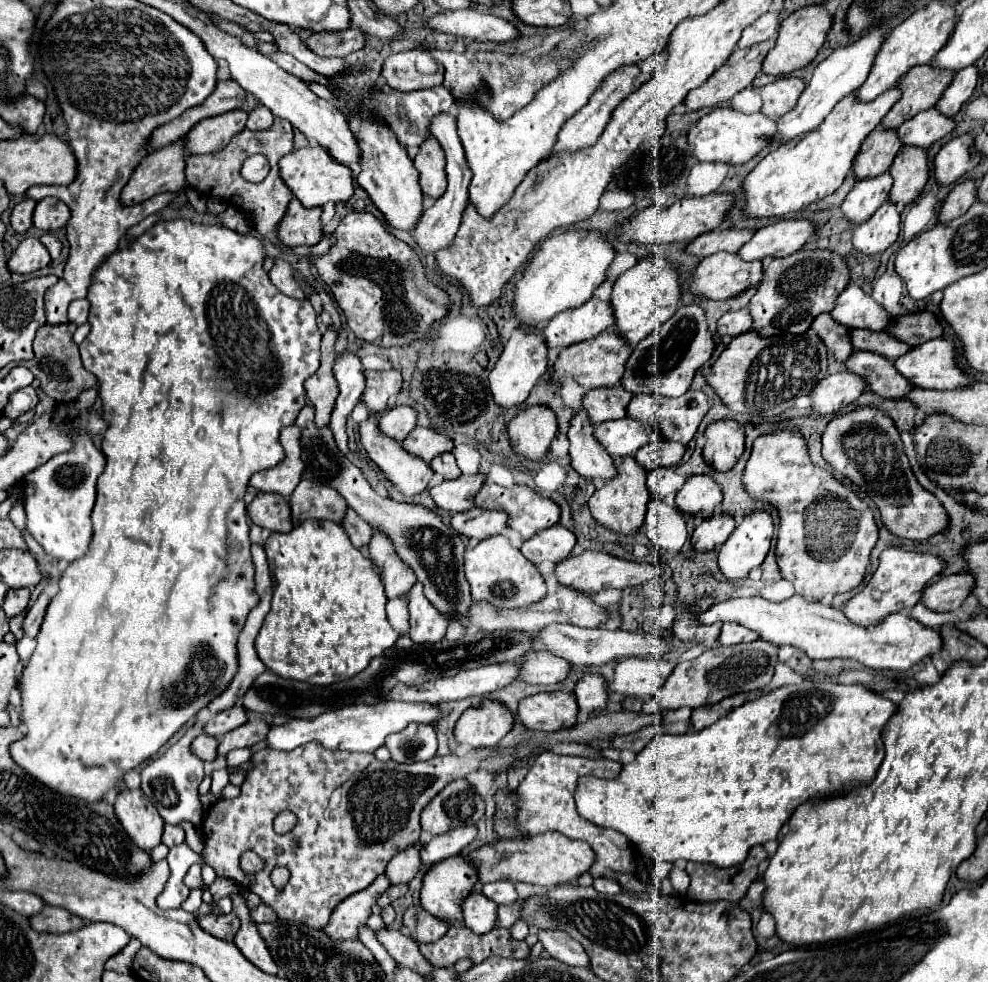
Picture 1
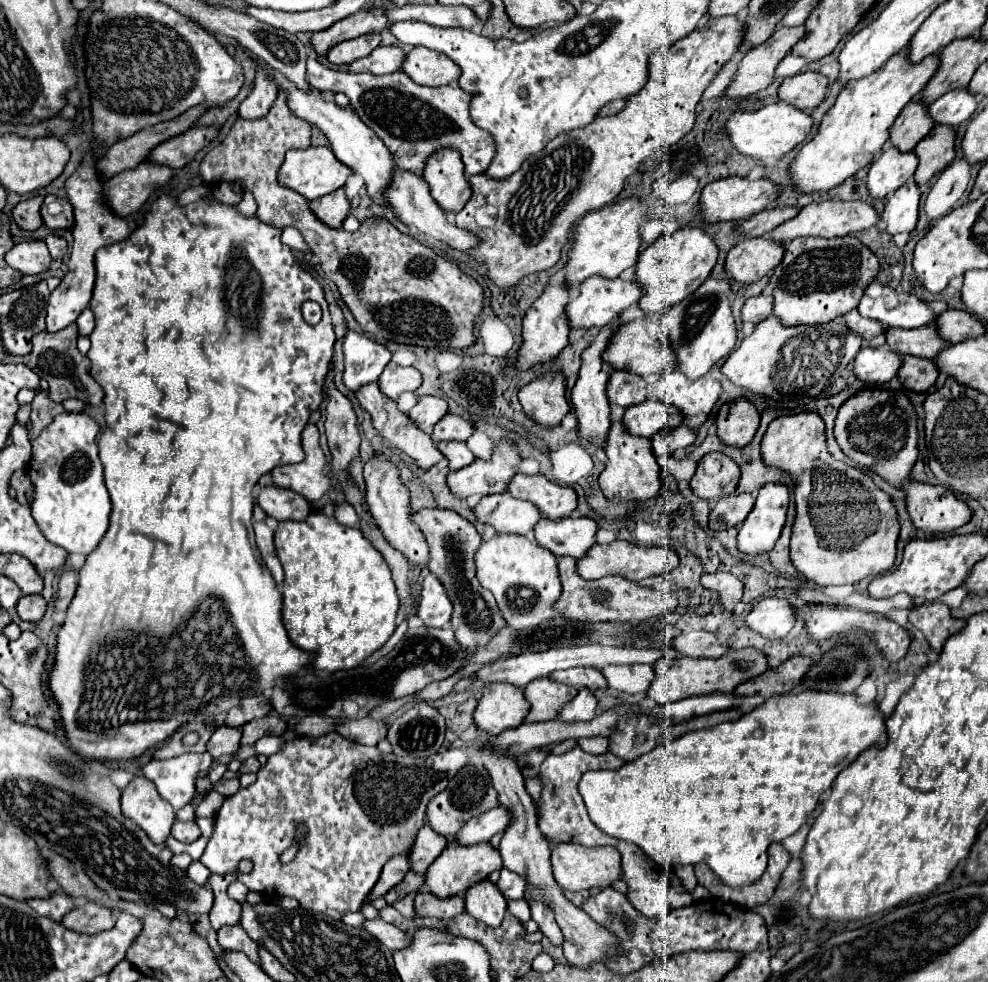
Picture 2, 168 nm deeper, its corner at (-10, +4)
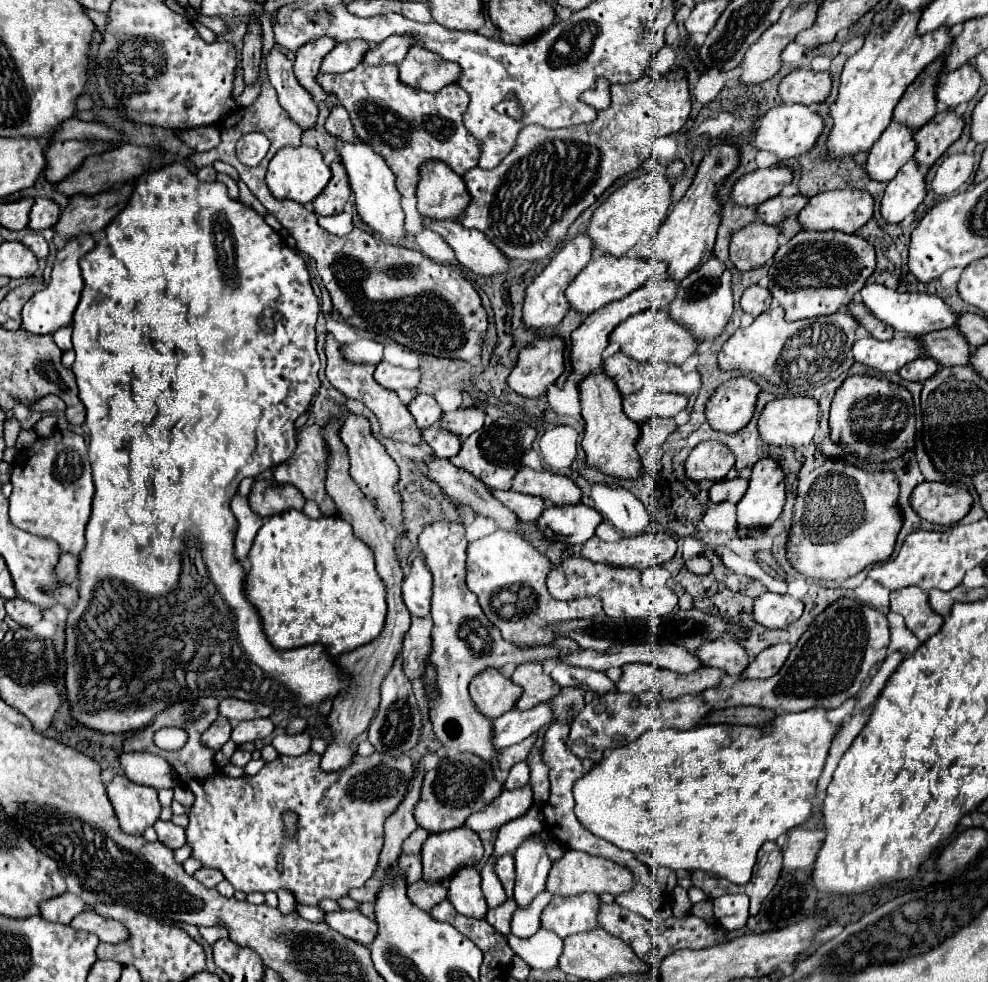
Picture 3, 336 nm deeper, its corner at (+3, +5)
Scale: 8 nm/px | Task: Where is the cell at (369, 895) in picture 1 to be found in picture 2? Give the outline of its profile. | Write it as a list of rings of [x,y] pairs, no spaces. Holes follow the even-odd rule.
[[[406,853],[404,855],[396,855],[396,857],[392,857],[386,865],[384,865],[384,869],[382,869],[382,875],[380,875],[380,879],[378,879],[378,883],[374,885],[374,889],[372,889],[372,893],[368,895],[368,905],[372,903],[372,899],[376,899],[376,897],[384,897],[394,885],[398,885],[404,877],[406,877],[406,873],[408,873],[408,857],[406,857]]]

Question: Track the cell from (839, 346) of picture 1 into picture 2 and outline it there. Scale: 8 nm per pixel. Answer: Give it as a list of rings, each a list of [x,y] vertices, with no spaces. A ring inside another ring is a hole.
[[[856,309],[846,313],[842,317],[842,321],[848,325],[848,329],[852,329],[856,335],[860,335],[864,339],[864,345],[882,347],[886,343],[886,339],[884,339],[884,325],[880,325],[878,321],[860,317],[860,313]]]

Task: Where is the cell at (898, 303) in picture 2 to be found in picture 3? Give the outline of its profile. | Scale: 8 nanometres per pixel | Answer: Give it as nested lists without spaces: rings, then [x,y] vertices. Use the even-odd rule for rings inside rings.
[[[865,284],[861,288],[861,296],[863,296],[863,304],[887,326],[893,326],[899,332],[911,334],[911,336],[921,336],[927,332],[935,332],[935,330],[945,330],[957,324],[959,314],[955,314],[937,294],[921,294],[921,292],[897,292],[897,290],[889,290],[881,284]]]

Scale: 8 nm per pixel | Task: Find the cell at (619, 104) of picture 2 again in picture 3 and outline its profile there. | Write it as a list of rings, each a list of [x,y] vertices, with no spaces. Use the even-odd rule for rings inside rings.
[[[597,80],[597,86],[593,88],[593,90],[587,90],[585,94],[583,94],[583,100],[589,104],[589,106],[593,106],[595,110],[603,110],[603,108],[607,108],[609,106],[609,102],[611,102],[611,98],[609,98],[609,82],[607,80]]]

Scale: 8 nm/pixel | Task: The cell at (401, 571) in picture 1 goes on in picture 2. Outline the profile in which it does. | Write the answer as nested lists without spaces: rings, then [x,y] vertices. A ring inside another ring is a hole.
[[[376,455],[372,461],[368,461],[364,465],[364,479],[366,479],[368,507],[370,507],[370,513],[378,525],[378,529],[382,531],[384,539],[392,547],[396,547],[396,551],[400,551],[412,567],[424,567],[430,559],[428,545],[424,541],[424,535],[420,533],[420,529],[414,523],[410,523],[410,519],[408,519],[408,515],[412,511],[410,509],[410,495],[398,477],[398,469],[392,463],[388,463],[382,455]]]

